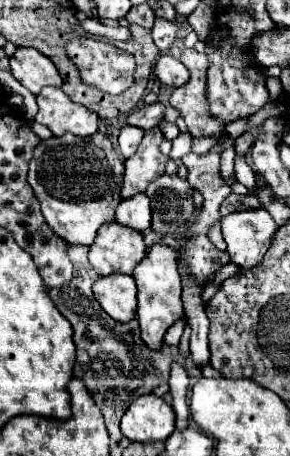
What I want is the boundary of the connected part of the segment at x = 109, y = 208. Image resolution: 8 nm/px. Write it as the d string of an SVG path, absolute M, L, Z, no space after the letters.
M100 131L90 137L66 133L40 141L34 149L28 183L40 201L46 223L68 245L92 245L98 227L106 221L114 221L114 211L122 201L122 163L112 141Z

